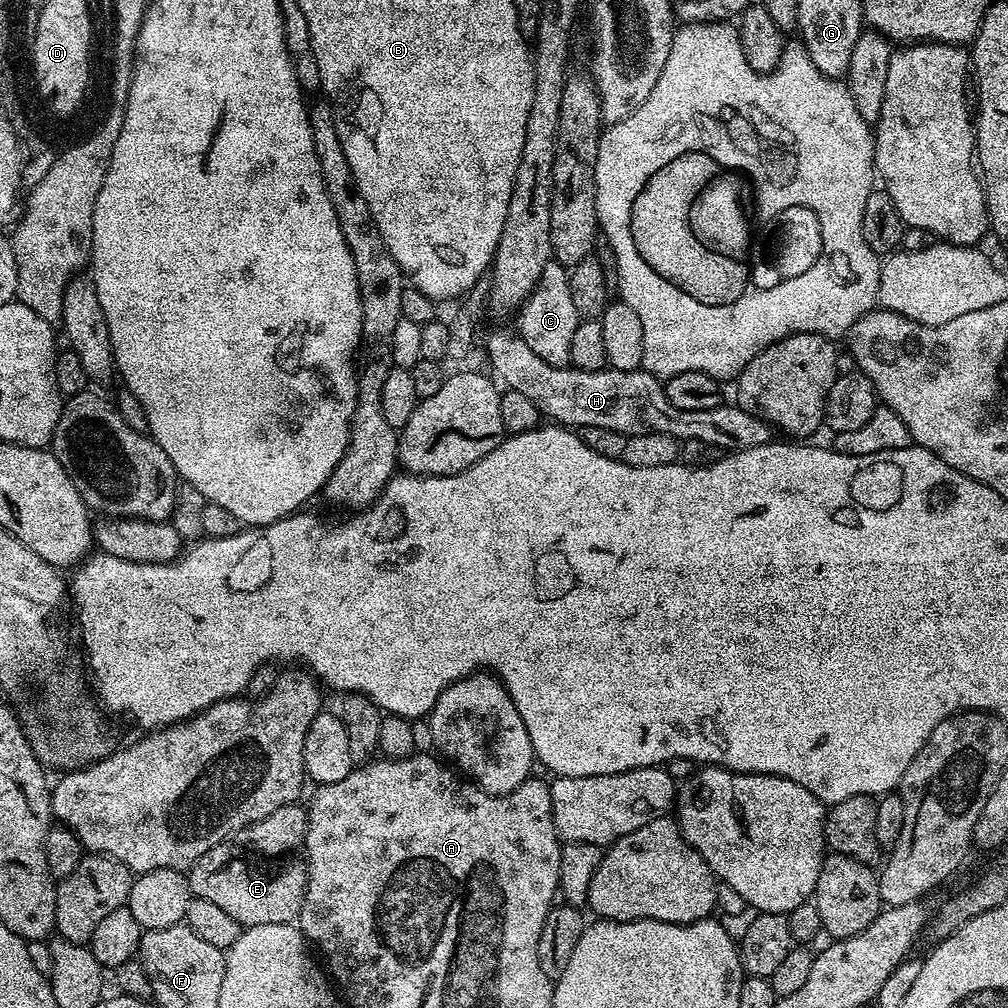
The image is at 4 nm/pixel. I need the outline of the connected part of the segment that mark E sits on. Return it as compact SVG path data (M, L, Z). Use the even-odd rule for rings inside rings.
M293 802L282 806L274 810L274 814L255 820L245 828L239 828L227 840L206 850L206 854L202 854L202 858L198 858L198 862L194 862L186 872L191 895L214 902L226 910L230 918L250 928L263 924L292 924L300 915L304 892L308 888L307 867L298 859L300 837L303 837L307 827L308 813L298 805L299 803Z

